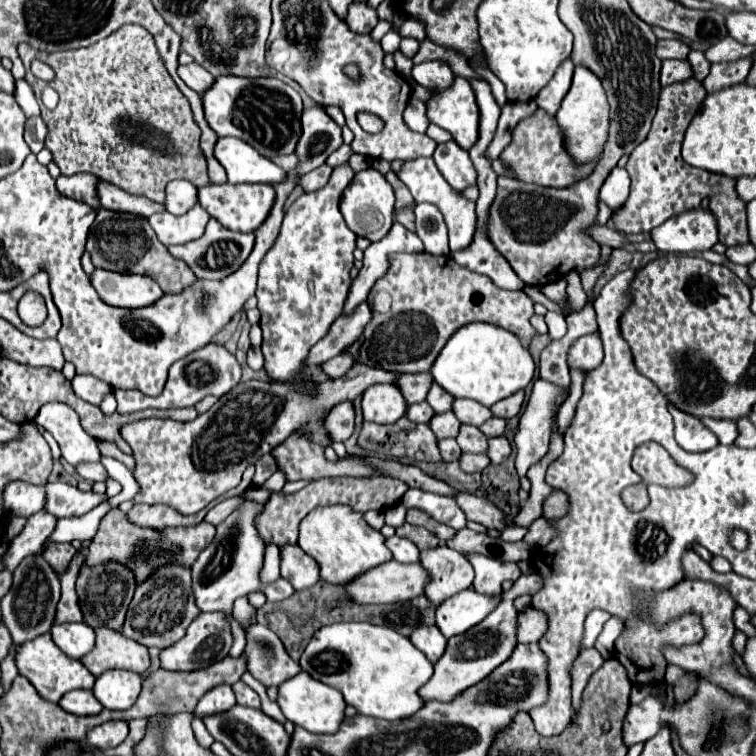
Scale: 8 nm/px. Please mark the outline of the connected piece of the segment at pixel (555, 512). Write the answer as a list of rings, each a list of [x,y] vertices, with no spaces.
[[[553,490],[552,494],[544,500],[543,503],[543,516],[548,520],[554,518],[562,518],[568,510],[568,496],[560,490]]]

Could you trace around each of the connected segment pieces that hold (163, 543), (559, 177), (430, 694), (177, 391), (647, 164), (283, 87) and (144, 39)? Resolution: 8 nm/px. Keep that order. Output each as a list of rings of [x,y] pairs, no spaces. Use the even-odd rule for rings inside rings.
[[[114,508],[100,522],[98,534],[92,538],[92,542],[88,546],[86,564],[94,566],[94,564],[108,562],[108,560],[116,560],[116,562],[122,562],[122,564],[130,566],[136,574],[136,580],[142,582],[160,564],[178,562],[178,564],[184,564],[184,566],[192,566],[194,560],[198,558],[200,550],[206,548],[212,542],[214,534],[216,534],[216,528],[208,522],[200,522],[200,524],[188,526],[188,528],[166,528],[164,532],[138,528],[138,526],[134,526],[126,520],[126,514],[122,510]]]
[[[542,108],[518,122],[518,126],[512,130],[512,142],[500,154],[500,162],[506,170],[514,172],[516,180],[546,188],[568,188],[588,178],[598,164],[598,160],[592,160],[592,164],[586,164],[584,168],[572,168],[572,160],[568,160],[568,152],[564,152],[564,136],[560,136],[560,126],[556,124],[556,118],[546,114]]]
[[[504,592],[502,596],[504,596],[504,600],[500,600],[500,604],[496,606],[496,612],[490,612],[490,616],[486,616],[484,622],[480,622],[472,630],[448,640],[444,654],[434,664],[432,678],[428,680],[428,684],[424,684],[420,688],[420,698],[424,702],[454,700],[456,696],[460,696],[460,692],[464,692],[466,688],[484,680],[492,670],[496,670],[502,662],[506,662],[510,658],[510,654],[516,646],[516,616],[518,616],[518,612],[514,608],[512,598],[508,598],[508,592]]]
[[[206,344],[204,348],[198,348],[196,352],[184,356],[182,360],[176,360],[170,368],[170,376],[166,382],[166,388],[160,396],[152,398],[146,396],[138,390],[114,390],[114,396],[118,400],[118,414],[130,414],[130,412],[138,412],[138,410],[146,410],[146,408],[184,408],[184,406],[194,406],[196,402],[200,402],[204,396],[212,394],[212,396],[224,396],[226,392],[230,392],[238,382],[240,382],[240,364],[236,362],[236,358],[218,344]]]
[[[688,78],[678,84],[670,84],[662,88],[658,100],[658,112],[652,120],[652,128],[648,138],[634,148],[628,156],[626,170],[630,174],[632,186],[626,204],[612,216],[616,228],[624,234],[650,232],[652,228],[664,224],[668,218],[678,216],[686,210],[700,208],[704,198],[710,198],[708,210],[716,216],[720,242],[730,248],[738,244],[748,244],[748,224],[746,224],[746,202],[736,194],[736,180],[730,176],[720,176],[714,172],[706,172],[700,168],[692,168],[682,160],[682,136],[698,112],[702,100],[706,98],[706,90],[702,82],[696,78]]]
[[[218,76],[214,84],[202,94],[204,118],[218,136],[234,136],[256,148],[262,156],[272,158],[292,154],[300,138],[300,94],[274,76],[244,78],[244,76]]]
[[[128,24],[112,32],[108,38],[80,50],[40,52],[28,44],[20,44],[18,54],[26,68],[26,80],[34,88],[36,96],[40,96],[46,86],[60,94],[60,102],[54,110],[48,110],[46,106],[40,110],[48,126],[44,148],[52,152],[52,160],[60,168],[62,176],[90,172],[108,184],[114,184],[136,196],[146,196],[160,204],[164,204],[164,188],[170,180],[184,178],[196,188],[210,184],[206,174],[206,160],[200,150],[200,128],[192,120],[188,100],[168,76],[154,38],[146,28]],[[34,58],[46,62],[56,72],[54,80],[44,82],[34,78],[30,72],[30,62]]]

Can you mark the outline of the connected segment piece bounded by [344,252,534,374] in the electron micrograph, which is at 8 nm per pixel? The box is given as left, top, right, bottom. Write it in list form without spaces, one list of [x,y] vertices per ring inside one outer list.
[[[428,252],[392,254],[388,256],[388,262],[390,262],[388,272],[380,280],[376,280],[368,296],[368,302],[372,306],[372,320],[364,328],[364,334],[360,336],[360,340],[356,340],[352,348],[344,350],[354,358],[354,362],[374,366],[374,368],[384,368],[388,372],[400,372],[400,374],[428,372],[438,352],[442,350],[442,346],[448,342],[448,338],[460,326],[470,322],[490,322],[500,328],[506,328],[512,334],[516,334],[524,346],[528,346],[530,338],[534,336],[534,328],[528,322],[530,316],[534,314],[534,304],[522,290],[518,292],[502,290],[492,280],[488,280],[488,276],[482,276],[464,266],[458,266],[450,256],[432,256]]]

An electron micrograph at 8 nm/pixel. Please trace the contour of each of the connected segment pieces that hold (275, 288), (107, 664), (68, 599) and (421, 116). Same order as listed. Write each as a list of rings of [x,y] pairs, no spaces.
[[[344,162],[334,168],[330,182],[324,188],[296,198],[284,214],[276,242],[260,262],[256,298],[262,314],[264,368],[268,376],[278,382],[286,380],[310,386],[310,382],[304,382],[298,376],[304,368],[304,358],[342,314],[348,286],[352,282],[348,272],[354,266],[352,252],[356,248],[356,234],[346,226],[338,202],[352,178],[354,172],[348,162]]]
[[[96,628],[96,646],[80,658],[90,674],[100,676],[110,668],[122,668],[142,674],[150,666],[148,648],[110,628]]]
[[[80,550],[72,562],[70,562],[70,568],[68,572],[64,572],[60,576],[60,582],[62,582],[62,598],[58,602],[58,612],[56,612],[56,622],[62,624],[62,622],[82,622],[82,612],[80,612],[80,606],[78,606],[78,596],[76,596],[76,590],[74,590],[74,582],[76,582],[76,576],[78,576],[78,570],[80,570],[80,564],[84,560],[84,550]]]
[[[414,84],[412,88],[412,96],[410,96],[410,102],[404,110],[404,122],[408,124],[408,128],[412,128],[414,132],[426,132],[430,120],[426,116],[426,100],[428,100],[428,94],[426,90],[420,86],[420,84]]]

